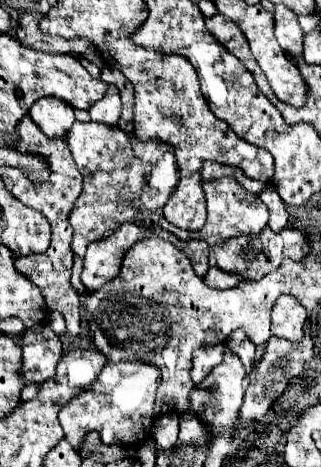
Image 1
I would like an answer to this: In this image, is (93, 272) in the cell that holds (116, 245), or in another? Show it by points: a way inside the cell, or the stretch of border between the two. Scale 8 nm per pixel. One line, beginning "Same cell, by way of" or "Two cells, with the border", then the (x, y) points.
Same cell, by way of (93, 264)

